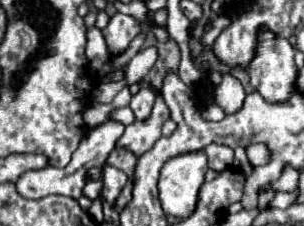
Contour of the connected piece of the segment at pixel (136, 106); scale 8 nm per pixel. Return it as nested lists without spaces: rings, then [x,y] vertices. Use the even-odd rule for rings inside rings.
[[[143,83],[141,91],[139,91],[137,95],[133,95],[129,107],[133,109],[137,121],[145,121],[145,119],[149,119],[149,115],[151,115],[153,103],[155,103],[155,93],[149,89],[147,83]]]

